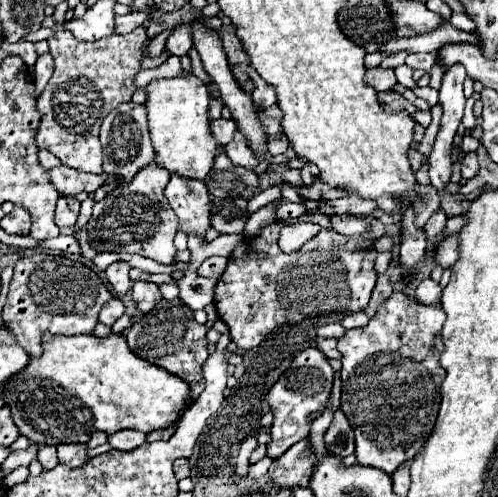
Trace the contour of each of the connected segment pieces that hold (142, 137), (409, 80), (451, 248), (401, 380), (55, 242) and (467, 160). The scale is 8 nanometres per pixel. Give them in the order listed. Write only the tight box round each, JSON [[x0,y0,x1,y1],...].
[[101,101,155,181],[395,65,417,89],[435,235,457,269],[339,291,445,475],[43,235,81,255],[461,151,479,179]]

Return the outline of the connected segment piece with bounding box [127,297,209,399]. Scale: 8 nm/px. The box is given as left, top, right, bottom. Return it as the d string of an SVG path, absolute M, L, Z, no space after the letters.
M161 299L153 311L143 315L139 321L135 321L129 329L127 343L133 353L137 353L141 359L159 365L167 369L169 373L185 379L191 387L191 397L197 399L201 391L205 389L203 379L203 363L209 357L207 353L207 339L205 339L207 327L199 325L193 319L193 311L181 301L181 299Z

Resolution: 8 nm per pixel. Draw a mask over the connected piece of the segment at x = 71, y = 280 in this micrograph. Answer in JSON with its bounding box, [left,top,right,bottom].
[3,253,111,357]

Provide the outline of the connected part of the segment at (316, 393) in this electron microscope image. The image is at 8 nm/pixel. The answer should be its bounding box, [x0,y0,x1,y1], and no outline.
[267,347,333,459]

